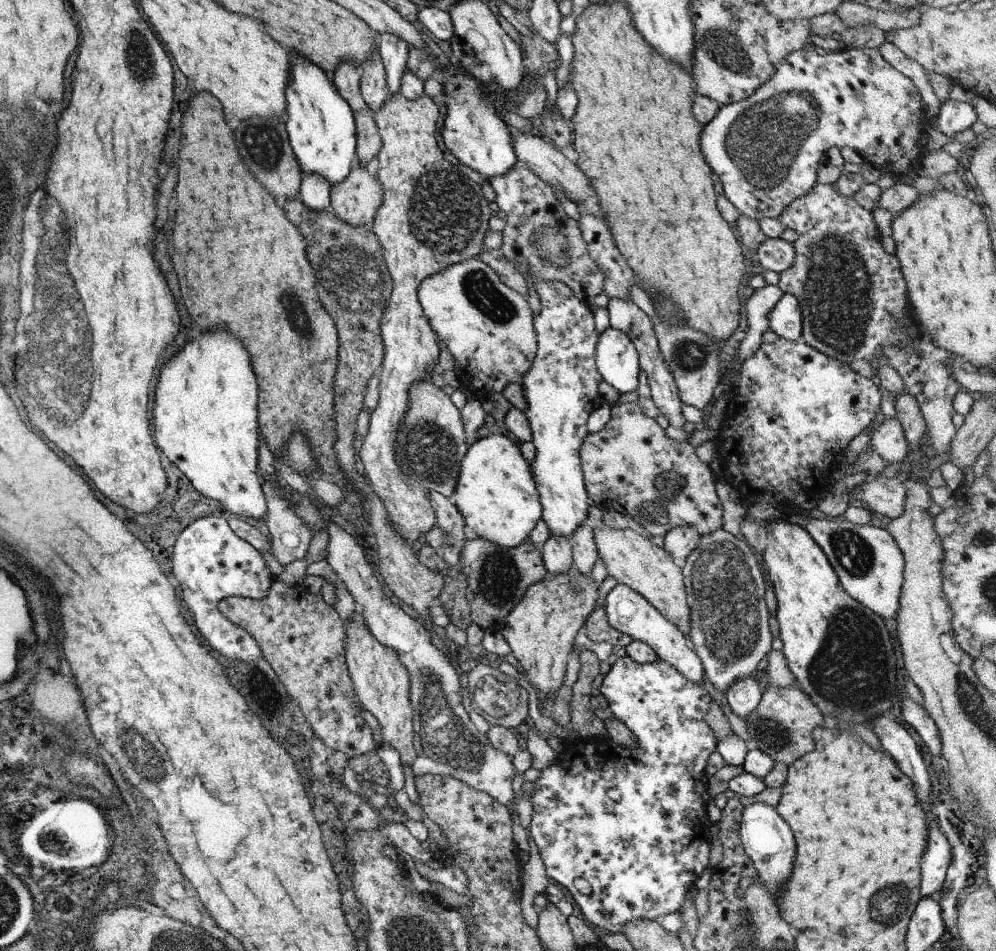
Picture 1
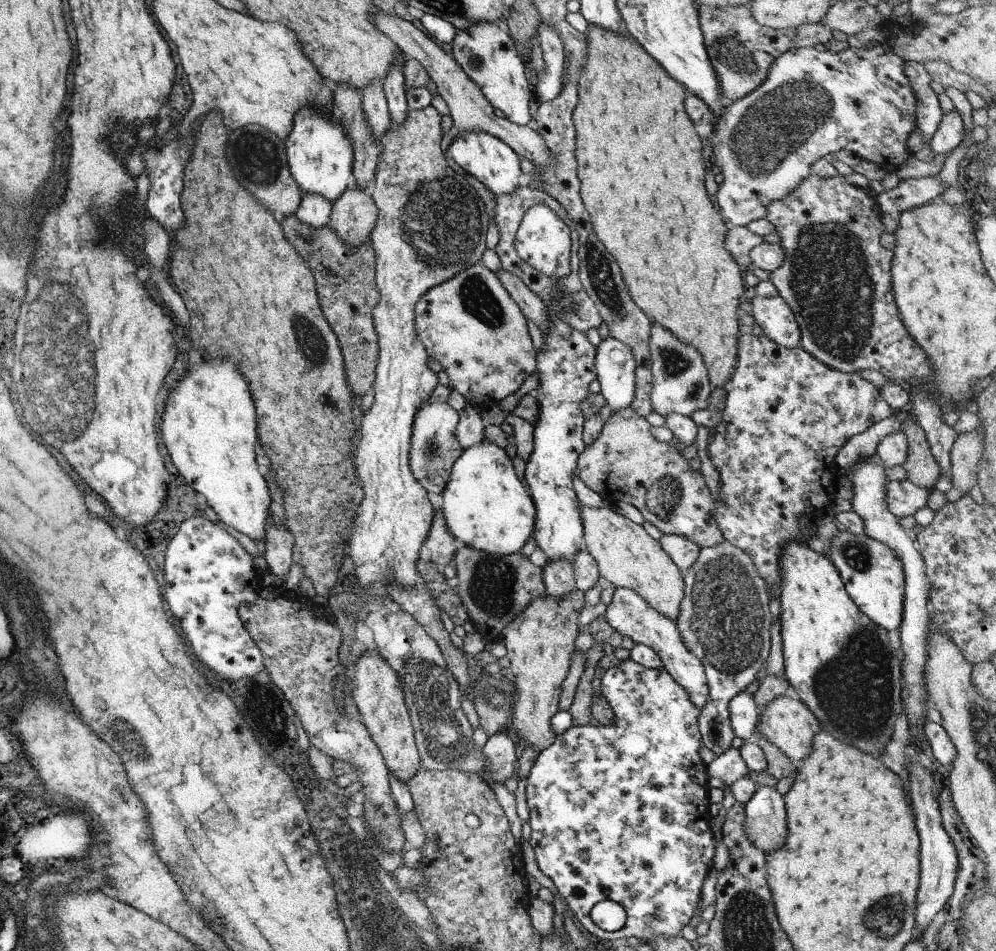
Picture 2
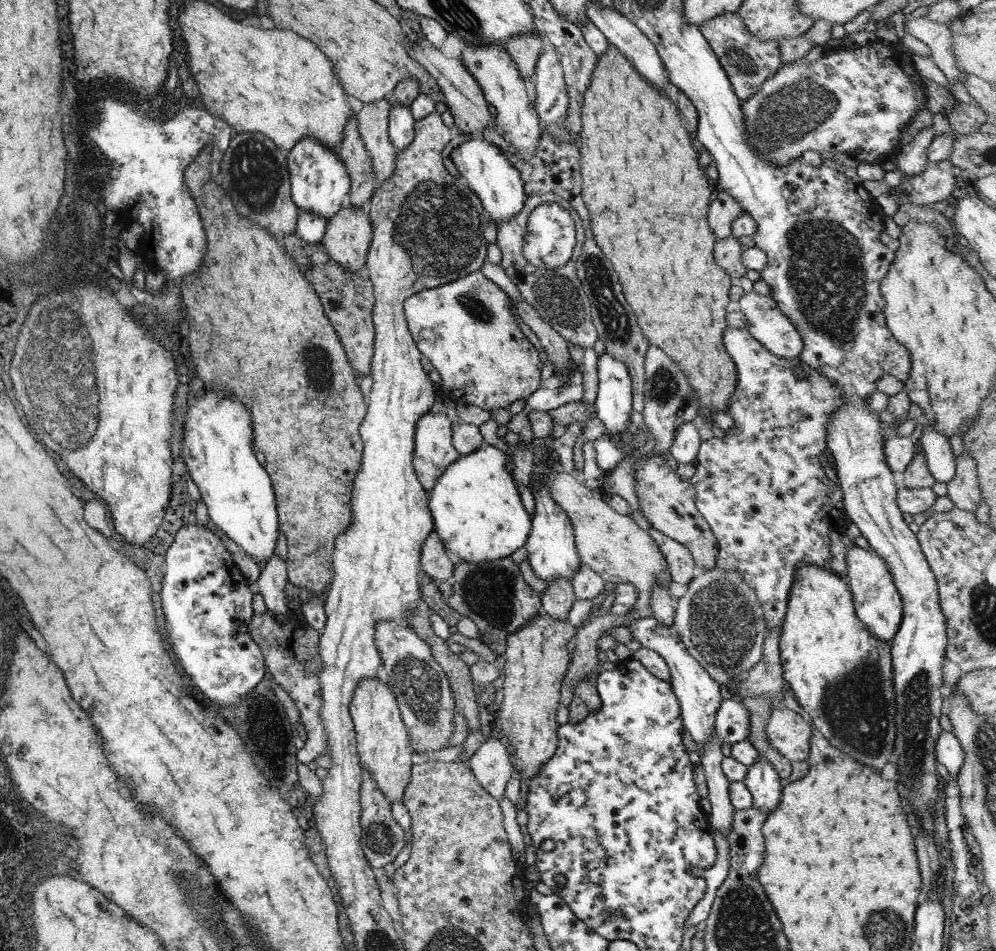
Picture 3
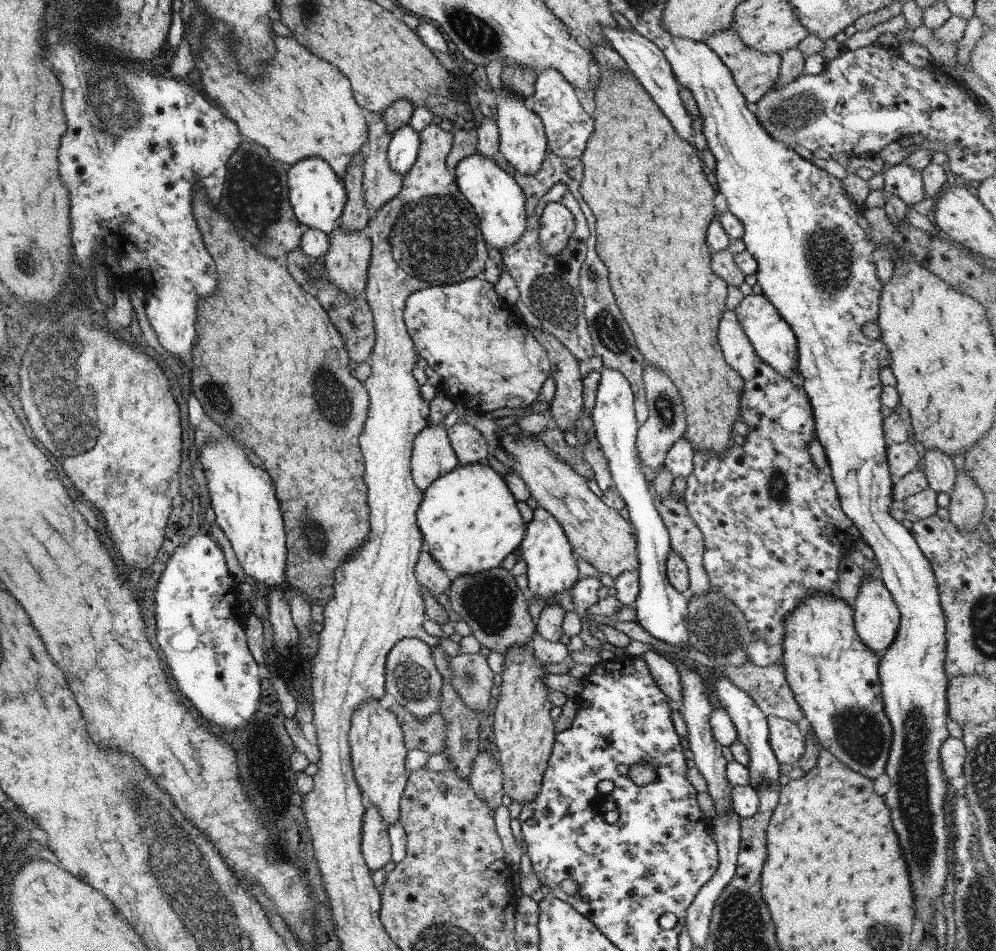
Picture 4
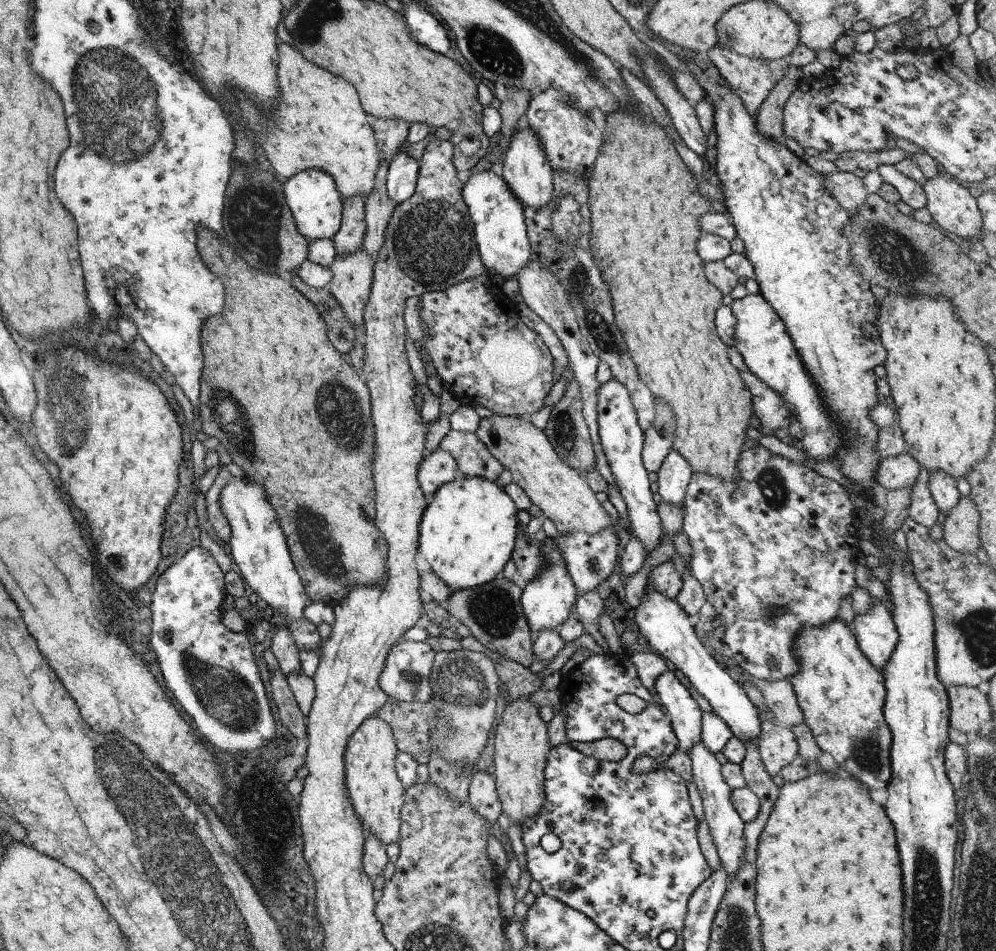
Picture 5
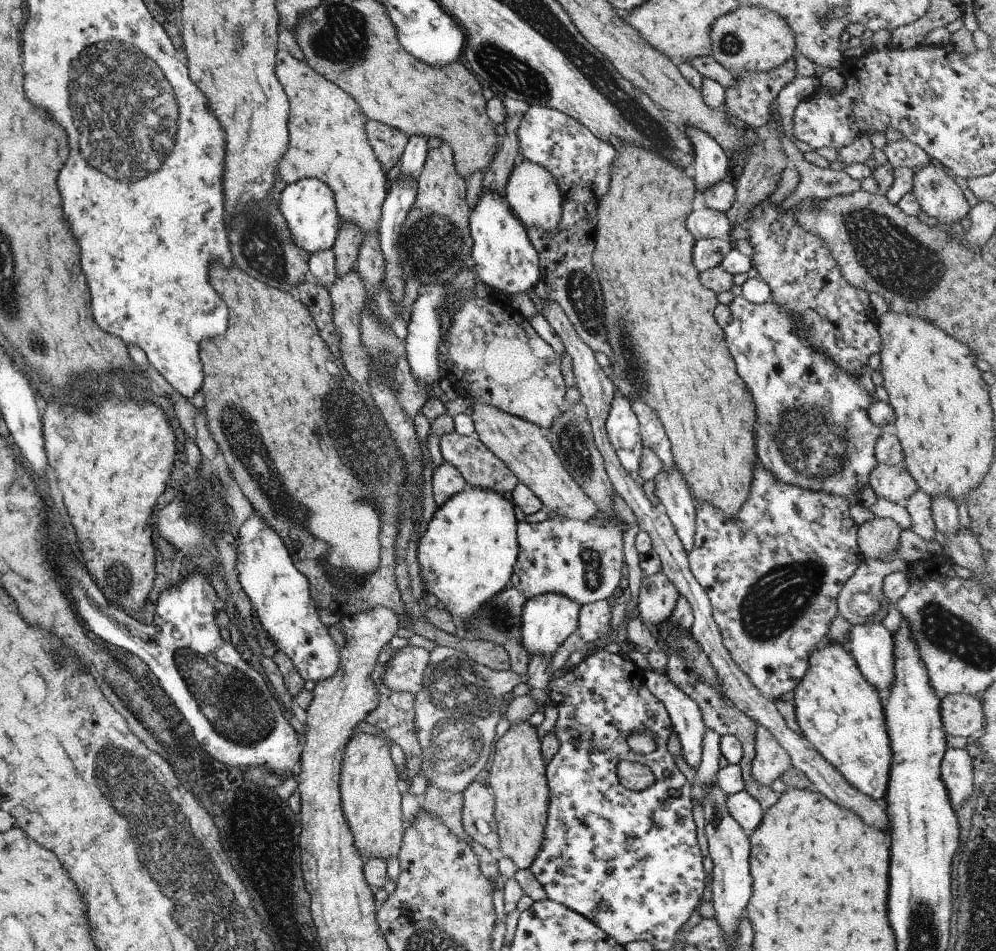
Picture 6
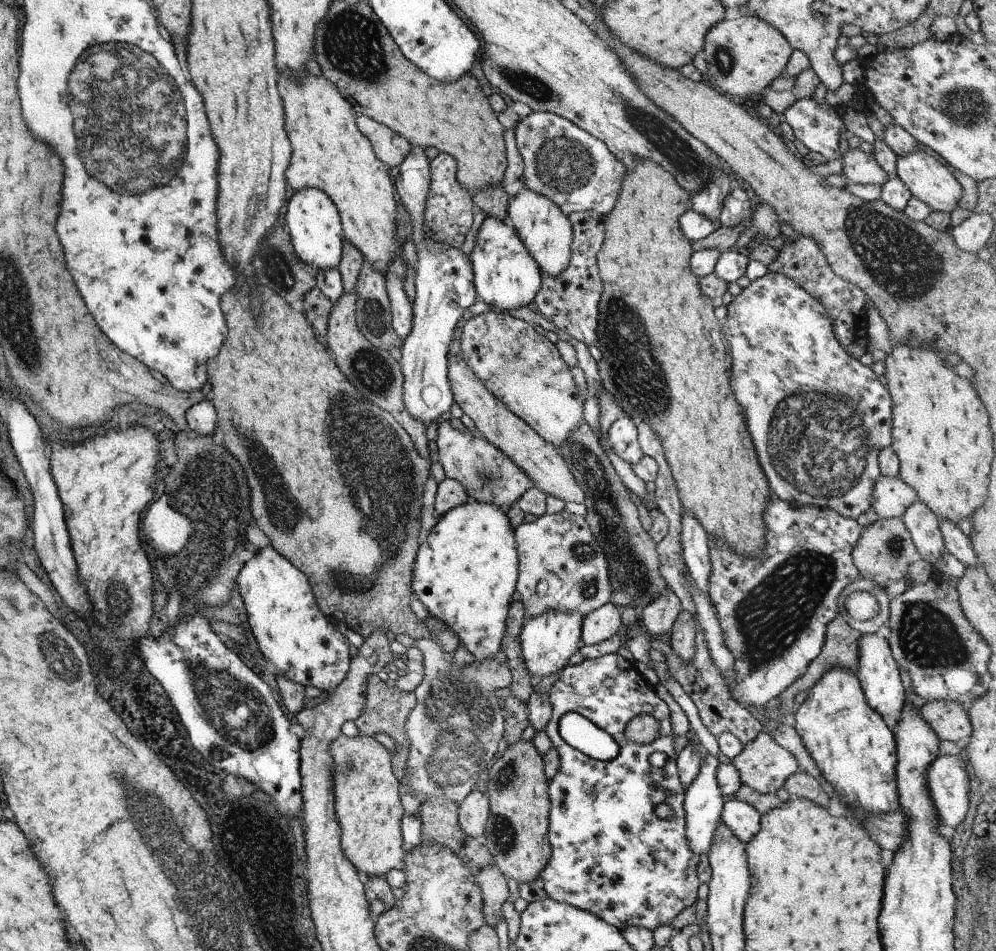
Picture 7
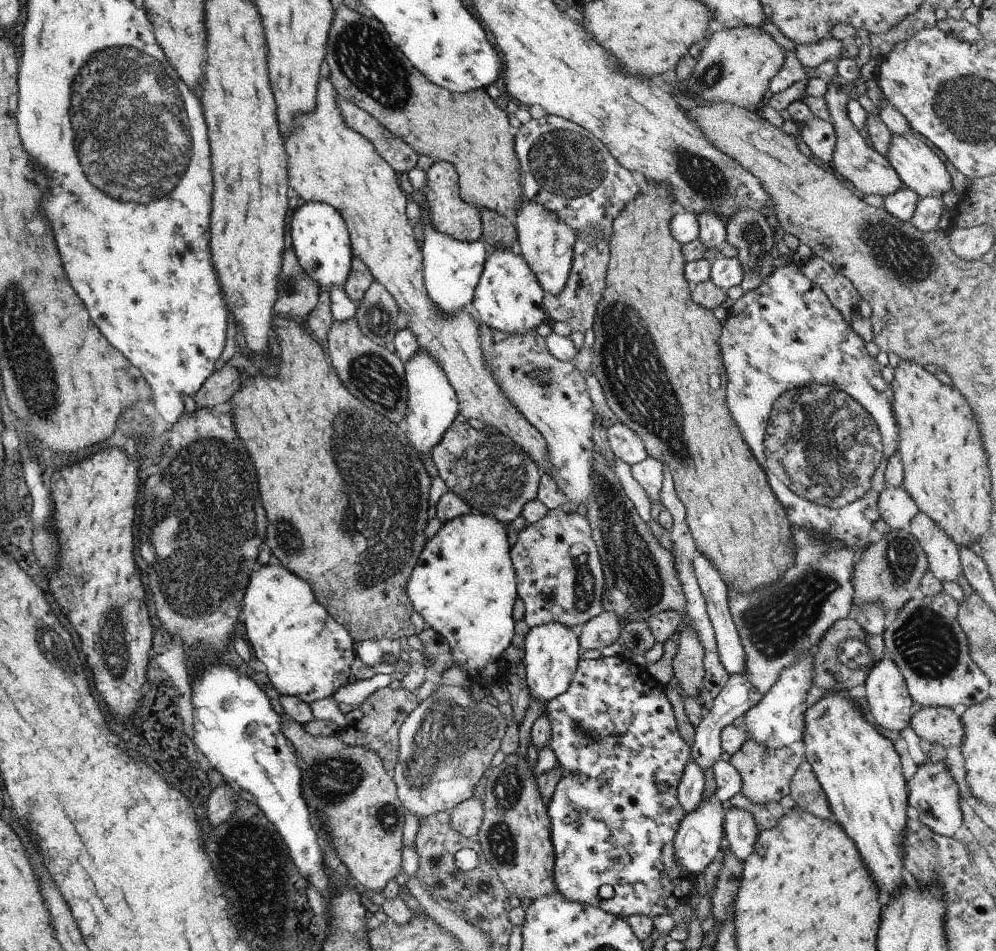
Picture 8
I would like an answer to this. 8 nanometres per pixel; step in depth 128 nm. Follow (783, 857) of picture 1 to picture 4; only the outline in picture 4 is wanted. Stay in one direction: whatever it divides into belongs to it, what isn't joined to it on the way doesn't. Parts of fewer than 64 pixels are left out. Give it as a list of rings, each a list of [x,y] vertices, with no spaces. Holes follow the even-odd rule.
[[[723,675],[715,680],[713,688],[707,685],[707,690],[709,690],[709,694],[717,696],[717,702],[721,704],[721,707],[727,712],[734,724],[737,733],[736,740],[747,749],[748,784],[754,789],[757,789],[760,785],[777,785],[777,777],[780,774],[778,771],[779,764],[771,752],[769,744],[767,744],[767,716],[758,709],[758,706],[742,690],[736,689],[732,682]]]

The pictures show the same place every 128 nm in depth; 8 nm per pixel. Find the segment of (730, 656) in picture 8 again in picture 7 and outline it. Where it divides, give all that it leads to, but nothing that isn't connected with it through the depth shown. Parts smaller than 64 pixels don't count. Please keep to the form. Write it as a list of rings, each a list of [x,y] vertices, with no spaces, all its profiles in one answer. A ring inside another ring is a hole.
[[[681,512],[679,540],[683,563],[696,582],[696,587],[708,598],[706,582],[710,573],[710,564],[706,542],[707,534],[701,523],[691,515]]]

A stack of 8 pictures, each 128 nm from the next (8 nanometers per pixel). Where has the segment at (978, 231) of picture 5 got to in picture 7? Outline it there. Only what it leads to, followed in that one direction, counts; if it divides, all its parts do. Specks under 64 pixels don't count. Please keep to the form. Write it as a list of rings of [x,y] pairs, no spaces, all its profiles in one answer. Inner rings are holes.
[[[916,148],[912,153],[896,158],[895,176],[901,179],[913,197],[926,204],[931,211],[949,213],[957,206],[961,198],[961,186],[951,172],[939,160],[920,149]]]

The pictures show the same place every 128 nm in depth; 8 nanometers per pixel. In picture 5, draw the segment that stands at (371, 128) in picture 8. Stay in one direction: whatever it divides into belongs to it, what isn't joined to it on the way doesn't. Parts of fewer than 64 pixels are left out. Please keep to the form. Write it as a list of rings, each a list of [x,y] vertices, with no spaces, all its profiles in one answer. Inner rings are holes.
[[[377,119],[373,123],[372,132],[380,156],[389,162],[399,147],[403,147],[409,124],[405,119]]]

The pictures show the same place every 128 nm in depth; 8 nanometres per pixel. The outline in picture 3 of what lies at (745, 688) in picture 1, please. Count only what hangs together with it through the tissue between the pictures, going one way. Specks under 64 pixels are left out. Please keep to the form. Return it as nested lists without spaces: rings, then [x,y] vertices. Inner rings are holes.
[[[725,695],[714,714],[714,729],[722,742],[733,744],[748,738],[750,714],[748,708],[739,700],[731,700]]]

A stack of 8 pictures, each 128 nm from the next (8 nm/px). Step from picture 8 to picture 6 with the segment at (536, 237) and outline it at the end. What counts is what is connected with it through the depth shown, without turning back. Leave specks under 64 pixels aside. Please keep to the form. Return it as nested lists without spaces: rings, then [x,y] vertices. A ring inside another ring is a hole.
[[[522,159],[517,165],[513,165],[510,175],[507,177],[504,190],[504,199],[512,210],[512,213],[521,221],[525,230],[527,227],[537,227],[544,233],[553,233],[560,221],[561,203],[563,198],[550,172],[540,164]]]

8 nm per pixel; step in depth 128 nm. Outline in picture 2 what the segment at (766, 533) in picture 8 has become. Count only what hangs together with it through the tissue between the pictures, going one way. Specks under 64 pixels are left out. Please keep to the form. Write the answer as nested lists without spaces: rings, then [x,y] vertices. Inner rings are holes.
[[[588,24],[585,35],[586,59],[578,70],[576,91],[578,101],[572,112],[572,121],[575,129],[576,175],[580,182],[580,197],[588,212],[593,232],[601,241],[607,252],[615,259],[621,269],[622,279],[627,287],[631,300],[644,312],[651,324],[657,323],[660,327],[670,330],[679,340],[693,345],[699,352],[705,365],[711,390],[725,386],[729,380],[729,370],[736,361],[737,340],[739,334],[738,304],[742,297],[748,293],[743,279],[743,272],[733,260],[730,252],[724,247],[726,235],[725,222],[717,214],[715,206],[709,202],[705,184],[703,184],[703,158],[701,158],[701,140],[697,138],[691,120],[683,112],[685,88],[674,81],[666,70],[643,50],[643,47],[629,34],[616,33],[596,24]]]

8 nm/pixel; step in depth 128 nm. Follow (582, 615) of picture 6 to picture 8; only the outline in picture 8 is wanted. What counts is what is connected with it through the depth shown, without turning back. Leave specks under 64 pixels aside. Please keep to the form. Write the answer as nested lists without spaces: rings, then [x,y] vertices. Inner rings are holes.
[[[602,610],[577,629],[580,652],[591,648],[600,650],[603,646],[619,641],[621,629],[622,622],[618,616],[614,612]]]

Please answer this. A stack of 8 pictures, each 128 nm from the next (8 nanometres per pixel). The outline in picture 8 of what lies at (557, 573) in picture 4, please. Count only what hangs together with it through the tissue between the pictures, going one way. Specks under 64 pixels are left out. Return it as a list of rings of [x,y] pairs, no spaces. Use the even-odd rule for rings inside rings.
[[[548,622],[531,627],[523,639],[523,673],[530,696],[542,700],[544,704],[554,696],[564,693],[573,676],[579,660],[580,646],[578,645],[577,629],[558,622]]]

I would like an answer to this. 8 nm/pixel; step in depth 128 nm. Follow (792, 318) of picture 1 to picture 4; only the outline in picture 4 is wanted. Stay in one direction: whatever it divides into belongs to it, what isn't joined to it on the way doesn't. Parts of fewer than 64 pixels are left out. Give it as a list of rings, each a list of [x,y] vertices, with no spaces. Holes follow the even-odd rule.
[[[749,294],[734,308],[736,319],[739,321],[742,331],[749,339],[754,353],[773,370],[789,379],[791,372],[796,370],[797,347],[793,331],[789,325],[778,315],[775,307],[763,296],[763,294]]]

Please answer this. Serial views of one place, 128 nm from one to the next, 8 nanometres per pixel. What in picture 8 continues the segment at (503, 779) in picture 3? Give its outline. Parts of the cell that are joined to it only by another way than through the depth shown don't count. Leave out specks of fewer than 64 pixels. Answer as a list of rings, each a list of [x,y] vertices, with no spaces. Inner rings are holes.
[[[469,797],[449,810],[450,825],[455,832],[467,838],[475,838],[483,818],[483,805],[479,799]]]

